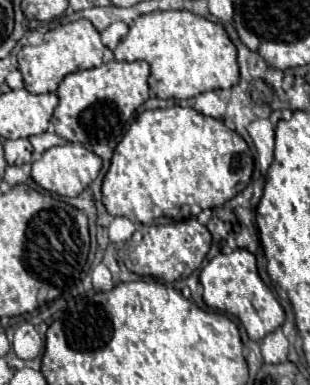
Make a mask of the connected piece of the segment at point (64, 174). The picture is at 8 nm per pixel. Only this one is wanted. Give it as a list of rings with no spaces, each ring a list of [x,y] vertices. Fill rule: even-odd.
[[[71,142],[71,144],[53,146],[53,148],[45,150],[41,154],[41,158],[33,162],[33,166],[31,166],[31,178],[41,188],[45,188],[47,192],[73,198],[73,196],[79,196],[97,178],[99,170],[101,170],[101,158],[97,154],[93,154],[91,150],[87,150],[85,146]]]

